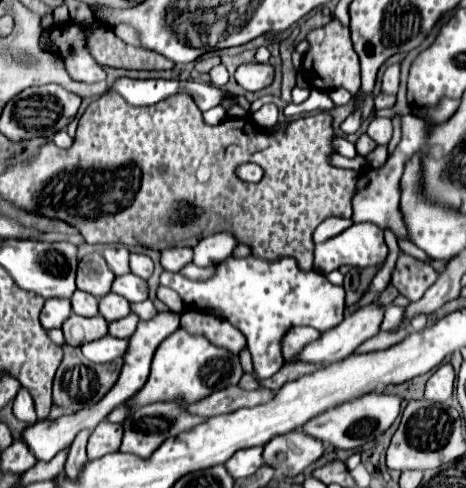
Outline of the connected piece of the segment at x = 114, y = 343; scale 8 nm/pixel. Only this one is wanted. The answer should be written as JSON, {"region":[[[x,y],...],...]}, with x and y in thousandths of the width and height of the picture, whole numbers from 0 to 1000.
{"region":[[[221,689],[217,697],[204,697],[200,705],[174,709],[182,734],[191,734],[204,746],[225,746],[225,742],[242,742],[247,734],[264,734],[273,713],[277,713],[273,697],[255,697],[242,689]]]}

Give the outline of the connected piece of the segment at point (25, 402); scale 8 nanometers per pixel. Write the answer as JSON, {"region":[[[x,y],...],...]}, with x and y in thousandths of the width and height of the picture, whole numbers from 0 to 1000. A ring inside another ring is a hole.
{"region":[[[41,795],[32,820],[28,820],[28,848],[49,861],[49,865],[62,865],[62,869],[75,869],[79,865],[79,852],[75,852],[75,836],[71,836],[71,816],[62,807],[58,795]]]}

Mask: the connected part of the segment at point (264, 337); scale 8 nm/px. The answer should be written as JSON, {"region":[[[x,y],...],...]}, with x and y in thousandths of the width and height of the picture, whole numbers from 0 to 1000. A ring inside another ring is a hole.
{"region":[[[496,525],[491,533],[479,533],[461,561],[444,574],[406,574],[388,561],[350,557],[345,586],[376,594],[406,631],[474,635],[483,656],[513,672],[530,693],[530,713],[543,730],[543,750],[556,775],[582,775],[612,746],[603,701],[629,668],[667,668],[685,680],[697,680],[732,664],[740,635],[740,594],[710,582],[697,561],[676,553],[646,557],[633,529],[599,529],[582,537],[552,525]]]}

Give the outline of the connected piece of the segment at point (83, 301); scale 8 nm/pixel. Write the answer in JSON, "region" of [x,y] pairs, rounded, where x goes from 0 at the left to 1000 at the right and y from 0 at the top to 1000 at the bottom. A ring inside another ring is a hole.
{"region":[[[165,594],[157,602],[157,615],[152,615],[152,627],[157,627],[157,639],[170,643],[170,648],[182,648],[182,652],[200,652],[212,643],[212,619],[204,607],[195,602],[182,602],[174,594]]]}

